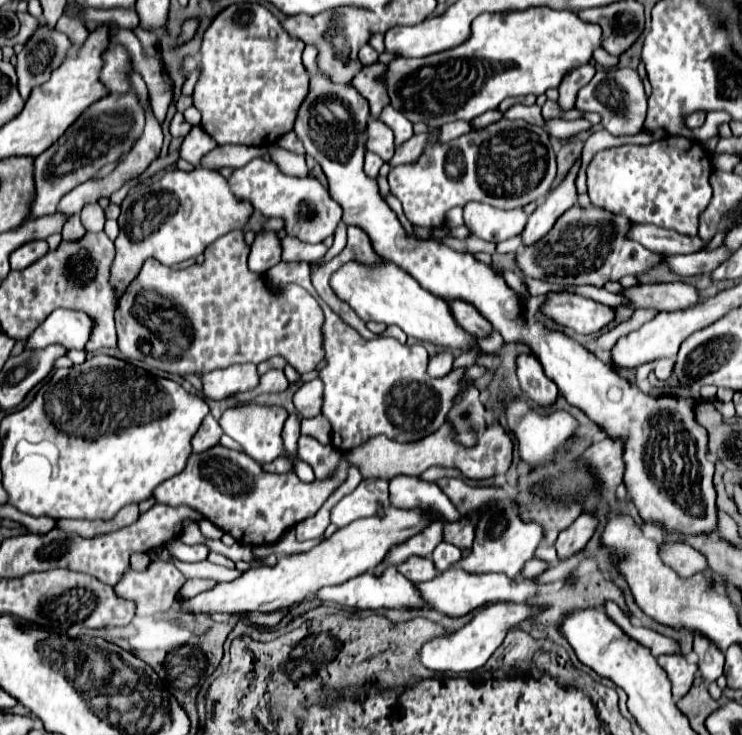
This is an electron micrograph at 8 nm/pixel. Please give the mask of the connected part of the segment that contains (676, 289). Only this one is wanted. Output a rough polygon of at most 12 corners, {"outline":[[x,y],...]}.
{"outline":[[683,281],[637,285],[623,295],[633,309],[679,311],[699,297]]}

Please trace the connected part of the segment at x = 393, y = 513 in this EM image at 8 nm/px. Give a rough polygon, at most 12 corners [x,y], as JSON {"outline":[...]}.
{"outline":[[419,511],[337,529],[183,603],[209,617],[271,613],[375,569],[427,525]]}

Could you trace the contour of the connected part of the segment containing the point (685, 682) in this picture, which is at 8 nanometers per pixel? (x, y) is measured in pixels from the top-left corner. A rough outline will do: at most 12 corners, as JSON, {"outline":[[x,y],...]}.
{"outline":[[681,653],[659,655],[679,701],[691,689],[697,665]]}

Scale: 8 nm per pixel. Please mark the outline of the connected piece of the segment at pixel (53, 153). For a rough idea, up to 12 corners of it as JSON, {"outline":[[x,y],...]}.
{"outline":[[135,91],[93,103],[35,159],[31,217],[125,157],[143,135]]}

